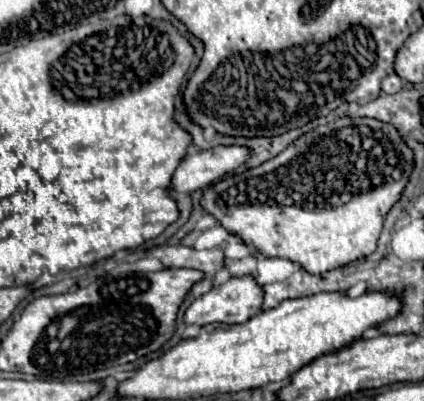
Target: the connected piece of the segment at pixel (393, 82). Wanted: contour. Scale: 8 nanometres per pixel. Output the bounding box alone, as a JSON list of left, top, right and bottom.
[382,74,404,94]

